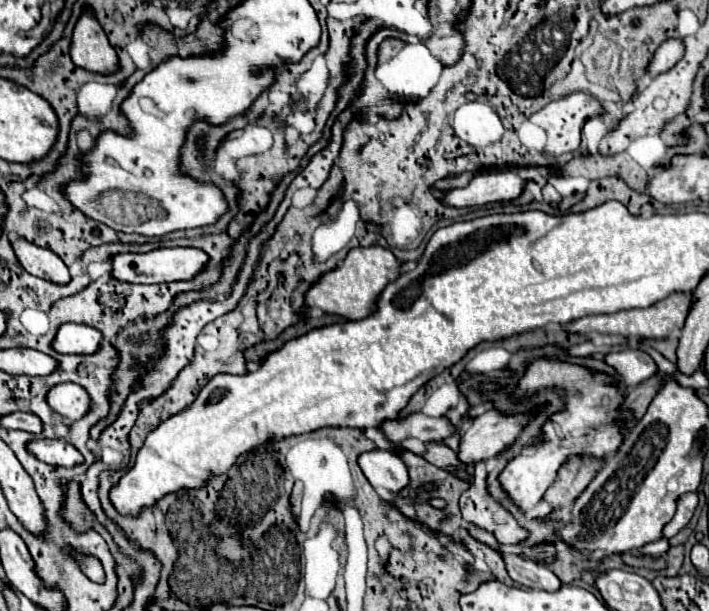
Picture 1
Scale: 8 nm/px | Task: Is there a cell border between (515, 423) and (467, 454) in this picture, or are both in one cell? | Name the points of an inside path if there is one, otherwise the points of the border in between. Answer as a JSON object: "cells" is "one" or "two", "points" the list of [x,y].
{"cells":"one","points":[[490,440]]}

